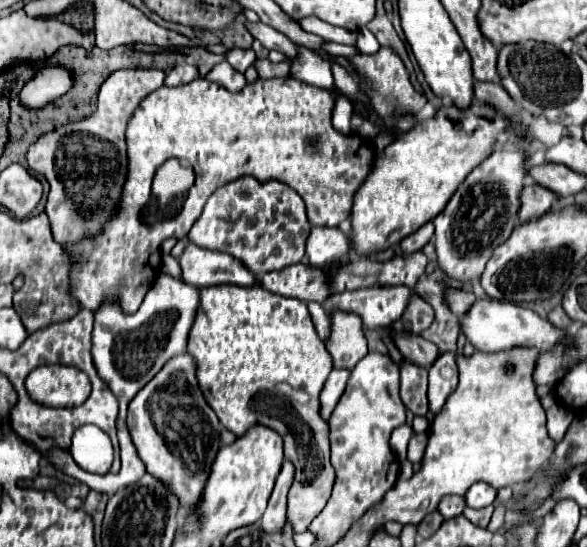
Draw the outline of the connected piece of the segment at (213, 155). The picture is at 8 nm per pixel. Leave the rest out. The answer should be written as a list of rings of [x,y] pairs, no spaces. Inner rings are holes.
[[[294,77],[258,79],[256,83],[248,83],[242,93],[228,93],[218,83],[212,83],[208,79],[196,79],[180,87],[160,87],[150,93],[136,107],[136,113],[132,115],[132,121],[126,129],[128,169],[126,181],[122,185],[122,195],[112,219],[108,221],[108,225],[104,225],[104,229],[100,229],[100,233],[82,237],[78,245],[64,245],[70,257],[70,291],[76,303],[82,309],[98,311],[102,303],[116,301],[124,313],[136,313],[160,273],[160,243],[168,237],[186,237],[214,189],[244,175],[252,175],[258,181],[276,179],[296,189],[296,193],[306,203],[306,213],[312,225],[336,227],[338,223],[348,219],[354,191],[362,185],[364,177],[372,169],[376,151],[374,145],[364,145],[362,137],[336,131],[330,123],[330,117],[332,93],[312,87]],[[170,157],[186,161],[196,173],[196,183],[188,191],[188,197],[178,215],[150,217],[150,213],[142,213],[142,209],[150,201],[152,177],[156,169]]]

